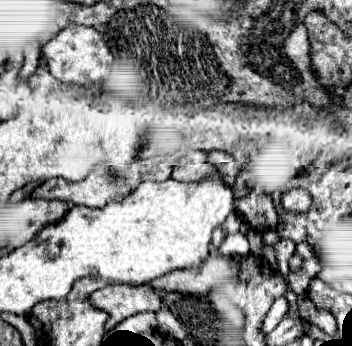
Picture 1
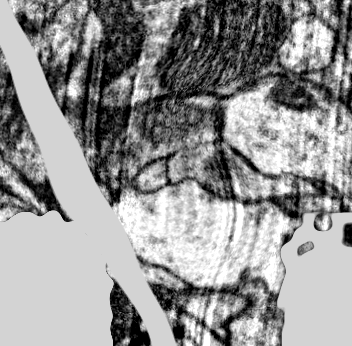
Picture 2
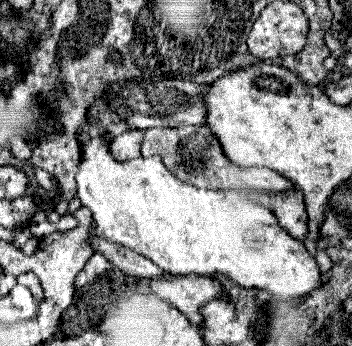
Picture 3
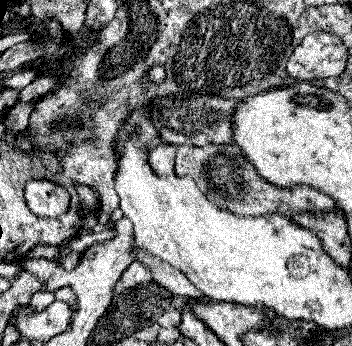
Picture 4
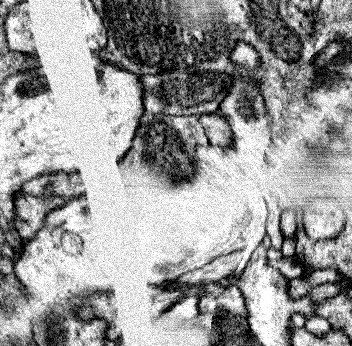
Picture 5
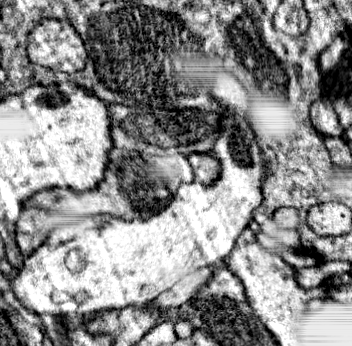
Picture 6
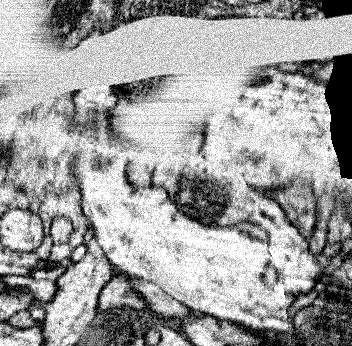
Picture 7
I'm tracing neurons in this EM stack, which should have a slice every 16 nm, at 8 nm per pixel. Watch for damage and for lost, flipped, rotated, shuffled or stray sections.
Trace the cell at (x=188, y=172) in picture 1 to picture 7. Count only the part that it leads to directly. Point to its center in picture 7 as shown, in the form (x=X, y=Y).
(x=140, y=171)

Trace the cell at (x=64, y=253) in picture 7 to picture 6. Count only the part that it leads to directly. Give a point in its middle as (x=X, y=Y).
(x=290, y=240)

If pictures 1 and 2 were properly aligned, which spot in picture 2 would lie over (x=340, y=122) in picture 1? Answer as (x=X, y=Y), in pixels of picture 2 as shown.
(x=12, y=123)

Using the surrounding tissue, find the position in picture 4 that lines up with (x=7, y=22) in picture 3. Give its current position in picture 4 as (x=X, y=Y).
(x=55, y=40)

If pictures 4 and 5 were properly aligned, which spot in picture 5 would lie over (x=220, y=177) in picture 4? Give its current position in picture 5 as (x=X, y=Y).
(x=165, y=144)

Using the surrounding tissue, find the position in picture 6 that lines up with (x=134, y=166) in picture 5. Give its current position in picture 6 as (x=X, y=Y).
(x=115, y=197)

